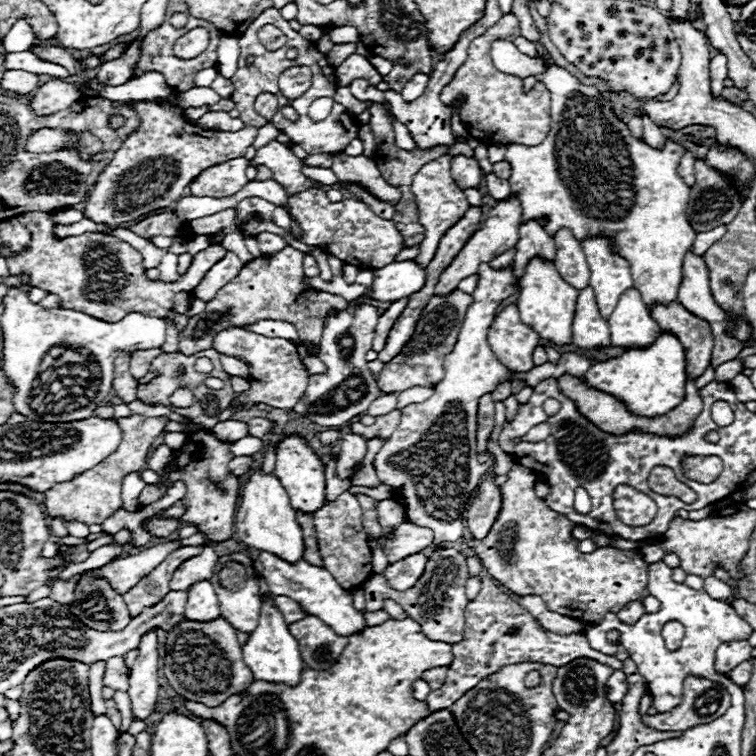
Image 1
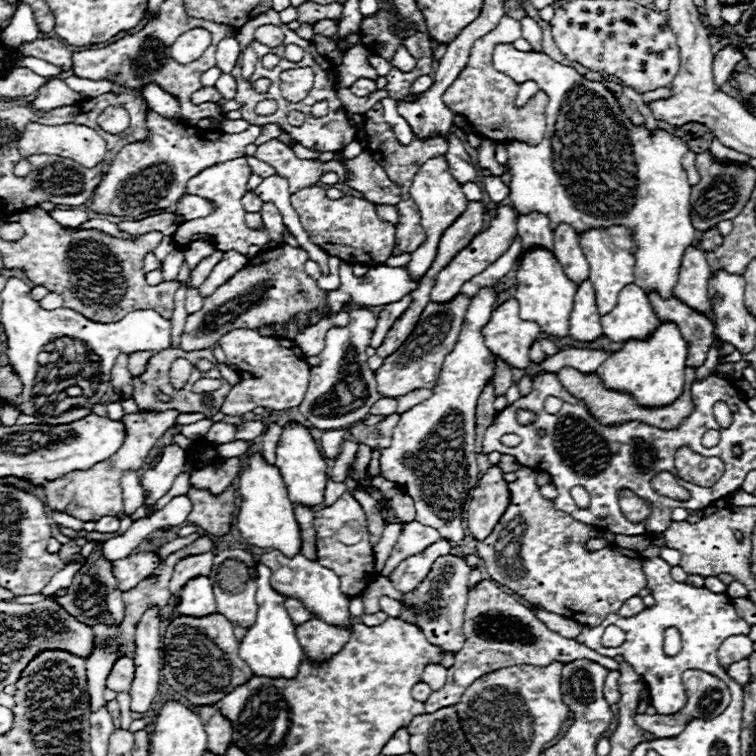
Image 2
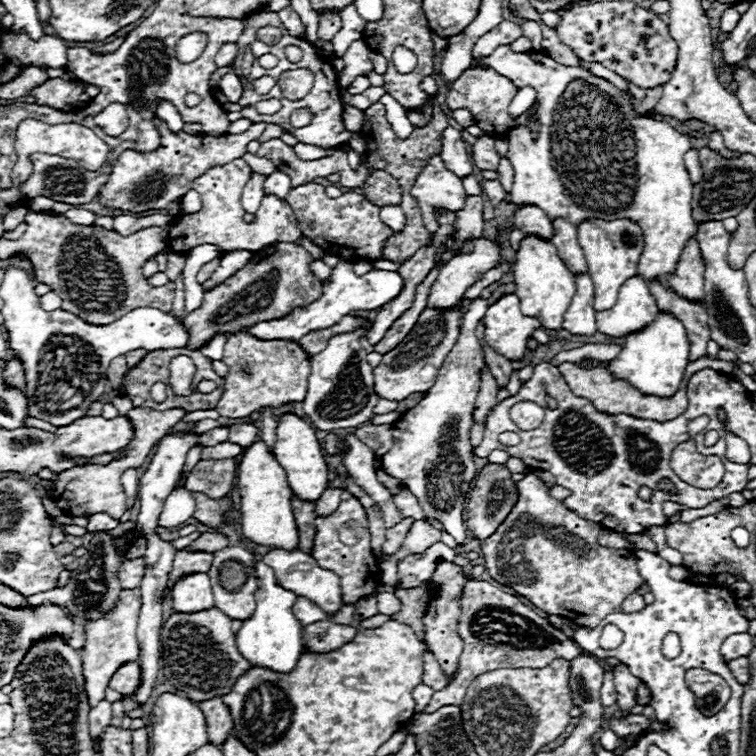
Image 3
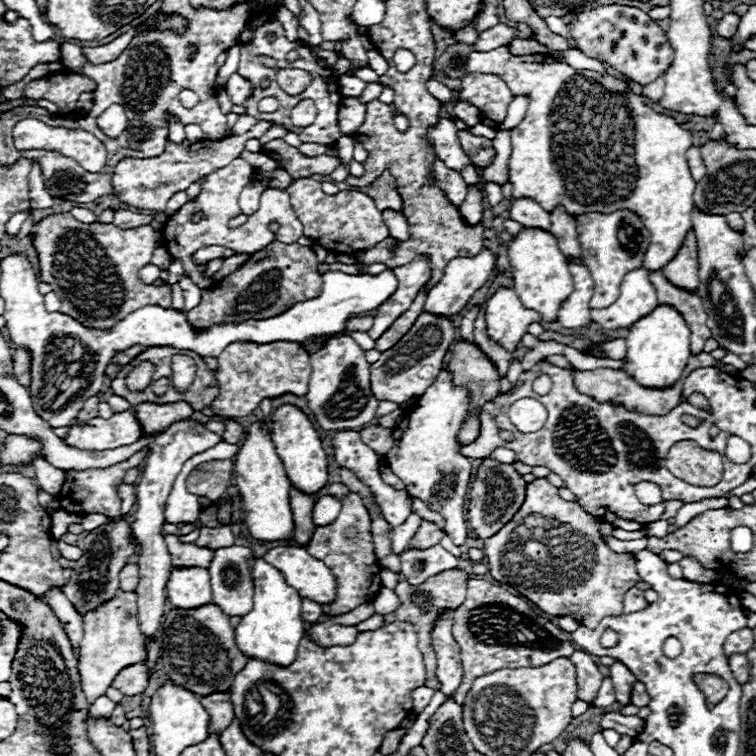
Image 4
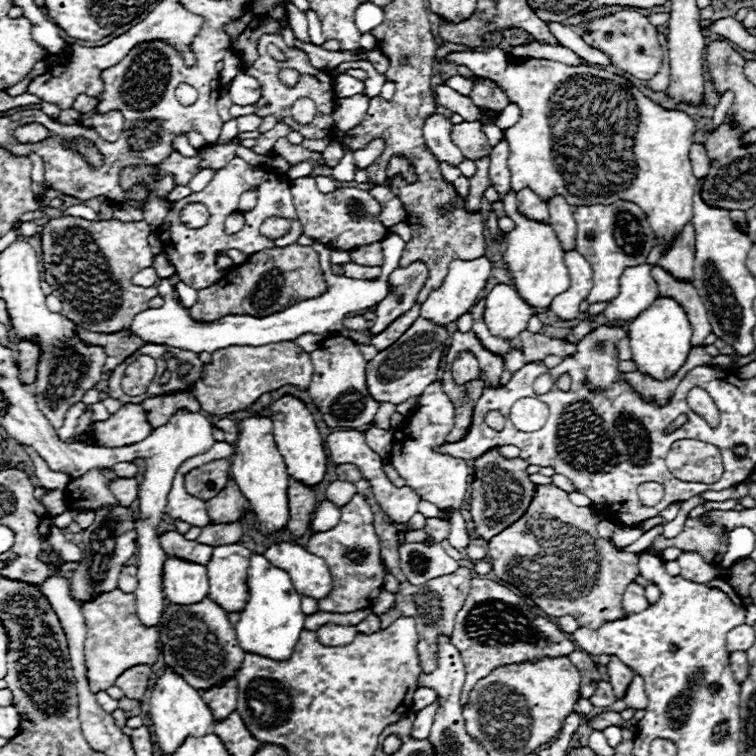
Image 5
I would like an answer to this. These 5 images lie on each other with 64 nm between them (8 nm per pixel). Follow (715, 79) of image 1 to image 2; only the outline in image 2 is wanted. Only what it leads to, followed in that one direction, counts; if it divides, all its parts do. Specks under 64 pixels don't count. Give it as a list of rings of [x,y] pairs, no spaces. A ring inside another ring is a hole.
[[[726,46],[724,50],[720,50],[716,56],[714,56],[714,62],[712,62],[712,72],[714,72],[714,84],[718,88],[722,88],[724,82],[730,80],[730,74],[734,70],[734,66],[742,60],[742,52],[736,52],[732,46]]]

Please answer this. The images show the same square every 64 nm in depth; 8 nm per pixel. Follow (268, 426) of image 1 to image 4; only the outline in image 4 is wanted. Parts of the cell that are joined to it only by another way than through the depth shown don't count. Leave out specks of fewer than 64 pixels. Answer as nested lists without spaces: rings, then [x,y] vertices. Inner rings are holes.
[[[228,420],[228,422],[226,422],[226,432],[224,432],[224,440],[226,440],[226,442],[238,444],[244,436],[246,436],[246,430],[244,430],[240,424],[236,424],[234,420]]]

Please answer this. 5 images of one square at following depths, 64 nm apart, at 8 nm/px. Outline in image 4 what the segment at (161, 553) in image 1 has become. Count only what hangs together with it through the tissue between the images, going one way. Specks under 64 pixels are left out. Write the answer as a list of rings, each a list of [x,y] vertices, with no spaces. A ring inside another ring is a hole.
[[[126,564],[126,568],[122,568],[122,572],[120,572],[120,590],[124,590],[124,592],[136,590],[138,580],[140,580],[138,572],[140,572],[138,564]]]

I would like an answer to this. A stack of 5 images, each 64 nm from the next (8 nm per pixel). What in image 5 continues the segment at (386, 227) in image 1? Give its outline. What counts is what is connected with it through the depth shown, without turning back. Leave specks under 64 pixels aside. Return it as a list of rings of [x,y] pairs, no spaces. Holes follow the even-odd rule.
[[[304,176],[304,178],[290,180],[290,192],[292,192],[298,220],[304,228],[304,234],[326,244],[328,248],[352,250],[358,246],[380,242],[388,234],[388,228],[378,220],[380,204],[366,190],[338,188],[330,194],[322,194],[316,188],[314,178]]]

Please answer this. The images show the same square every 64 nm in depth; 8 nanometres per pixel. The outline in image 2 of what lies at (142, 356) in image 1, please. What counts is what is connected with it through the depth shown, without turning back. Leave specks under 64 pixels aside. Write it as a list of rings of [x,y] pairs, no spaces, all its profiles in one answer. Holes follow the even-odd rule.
[[[132,352],[130,360],[128,360],[128,370],[132,376],[140,376],[146,370],[148,360],[152,358],[154,352]]]

